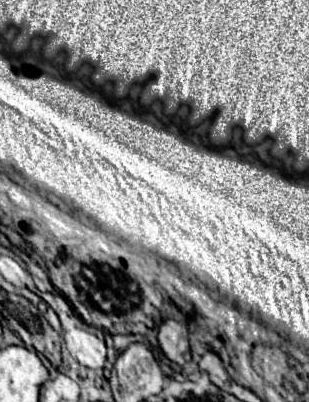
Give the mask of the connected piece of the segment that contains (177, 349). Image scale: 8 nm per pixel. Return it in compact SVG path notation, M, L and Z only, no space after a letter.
M168 319L160 325L158 343L160 343L160 349L164 351L164 355L178 365L184 365L192 359L190 343L188 343L188 329L186 329L186 325L182 325L174 319Z

